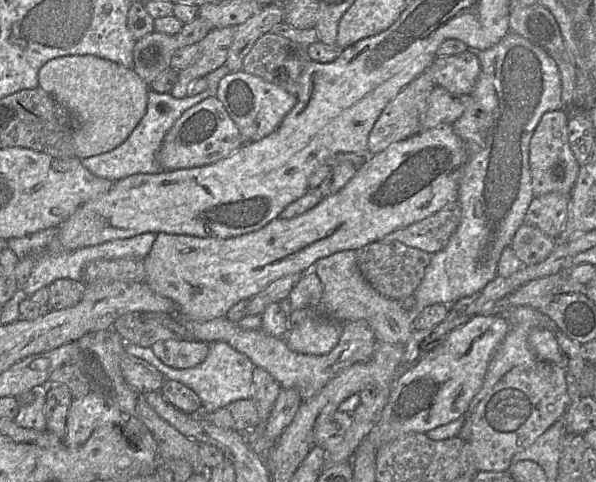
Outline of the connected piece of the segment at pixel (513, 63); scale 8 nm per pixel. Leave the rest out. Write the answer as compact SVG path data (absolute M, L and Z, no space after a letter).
M508 33L493 47L475 52L481 71L470 94L473 102L452 123L454 132L467 150L467 160L458 187L460 222L447 246L431 255L424 277L413 295L413 319L428 306L450 306L462 298L474 295L497 276L501 253L510 246L516 231L526 222L527 210L535 197L529 165L529 145L534 130L545 113L564 110L558 68L554 60L539 46L515 33Z

